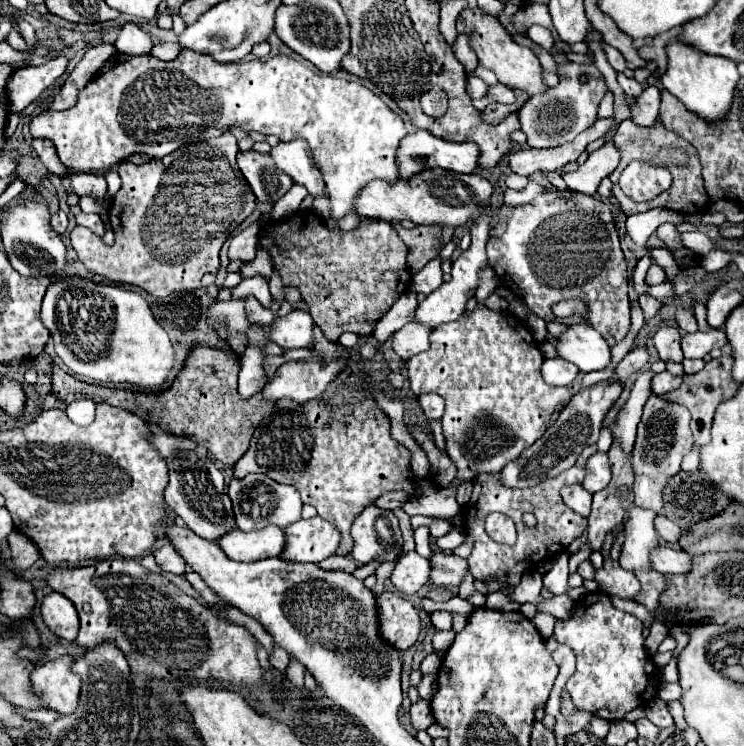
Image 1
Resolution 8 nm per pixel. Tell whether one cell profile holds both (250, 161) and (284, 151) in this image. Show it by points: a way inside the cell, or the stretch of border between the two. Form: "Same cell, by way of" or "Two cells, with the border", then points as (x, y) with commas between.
Two cells, with the border (270, 153), (270, 155), (273, 157), (274, 163), (277, 164), (277, 166), (283, 172), (285, 172), (286, 175), (289, 175), (294, 180), (294, 183)

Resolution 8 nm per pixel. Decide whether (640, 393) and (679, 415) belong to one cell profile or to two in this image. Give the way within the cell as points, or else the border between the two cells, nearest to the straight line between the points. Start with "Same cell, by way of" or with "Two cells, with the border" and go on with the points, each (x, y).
Two cells, with the border (632, 453), (636, 440), (636, 429), (641, 421), (643, 408), (652, 393)

